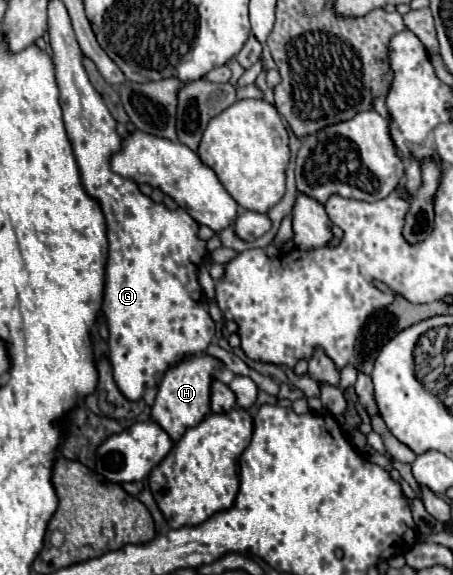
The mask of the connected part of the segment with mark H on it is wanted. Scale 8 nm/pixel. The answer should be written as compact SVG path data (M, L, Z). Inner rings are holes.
M200 353L180 359L164 373L162 383L158 385L156 401L152 405L152 419L162 425L162 429L172 437L172 441L178 441L186 429L198 425L210 413L210 385L218 369L222 369L220 359L208 353Z

